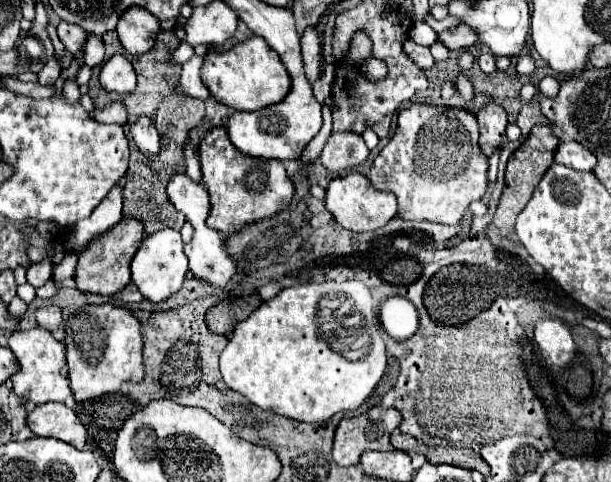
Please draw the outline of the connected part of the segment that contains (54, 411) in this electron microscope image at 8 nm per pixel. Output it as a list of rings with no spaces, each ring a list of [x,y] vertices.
[[[47,402],[35,406],[33,412],[27,414],[27,426],[35,436],[65,440],[77,450],[81,450],[87,440],[87,430],[77,414],[61,402]]]

